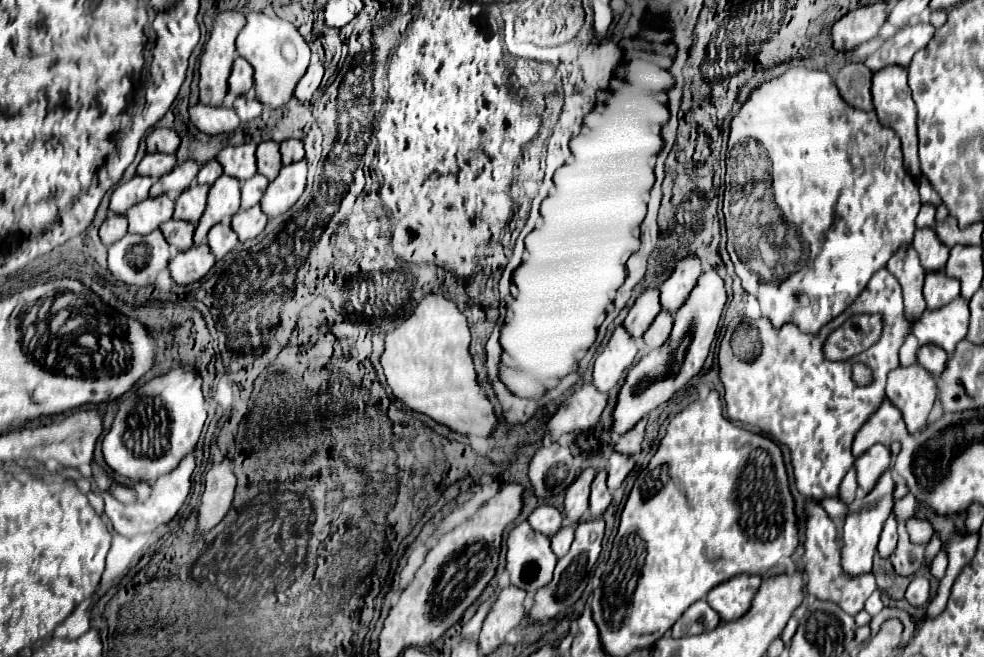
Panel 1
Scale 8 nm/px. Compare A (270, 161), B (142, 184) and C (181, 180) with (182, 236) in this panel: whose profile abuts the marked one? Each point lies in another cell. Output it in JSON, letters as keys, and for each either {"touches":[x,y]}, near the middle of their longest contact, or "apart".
{"A":"apart","B":"apart","C":"apart"}

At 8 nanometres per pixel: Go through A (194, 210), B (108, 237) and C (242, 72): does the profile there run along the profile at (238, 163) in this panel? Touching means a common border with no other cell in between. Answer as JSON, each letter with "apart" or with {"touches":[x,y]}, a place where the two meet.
{"A":"apart","B":"apart","C":"apart"}

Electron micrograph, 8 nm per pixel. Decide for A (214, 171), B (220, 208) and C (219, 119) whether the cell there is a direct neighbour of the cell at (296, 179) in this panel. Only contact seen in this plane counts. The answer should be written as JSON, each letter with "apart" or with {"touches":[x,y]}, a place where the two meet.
{"A":"apart","B":"apart","C":"apart"}

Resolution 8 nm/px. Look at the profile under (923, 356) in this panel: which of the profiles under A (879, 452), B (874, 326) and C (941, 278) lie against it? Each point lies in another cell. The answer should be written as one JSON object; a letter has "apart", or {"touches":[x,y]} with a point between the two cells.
{"A":"apart","B":"apart","C":"apart"}

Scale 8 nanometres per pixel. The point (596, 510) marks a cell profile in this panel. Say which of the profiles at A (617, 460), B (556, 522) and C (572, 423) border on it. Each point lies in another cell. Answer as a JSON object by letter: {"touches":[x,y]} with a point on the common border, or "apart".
{"A":{"touches":[606,483]},"B":"apart","C":"apart"}

